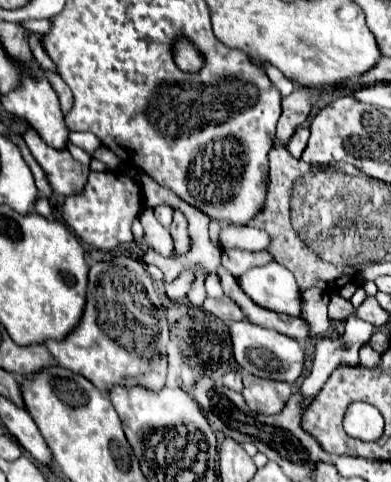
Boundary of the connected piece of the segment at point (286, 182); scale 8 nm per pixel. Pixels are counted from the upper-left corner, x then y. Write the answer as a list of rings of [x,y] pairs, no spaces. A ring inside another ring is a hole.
[[[273,146],[273,150],[269,152],[269,164],[271,164],[271,172],[269,172],[269,192],[267,192],[267,202],[265,202],[265,210],[261,214],[257,214],[249,226],[257,226],[263,228],[271,234],[271,246],[269,252],[275,256],[275,260],[289,268],[289,272],[293,272],[293,276],[297,278],[297,284],[301,290],[307,288],[321,288],[321,290],[329,290],[329,282],[337,280],[337,290],[347,284],[351,280],[353,274],[349,274],[347,270],[343,272],[343,268],[335,266],[335,264],[327,264],[321,256],[315,256],[315,252],[311,252],[311,248],[307,248],[307,244],[303,244],[303,240],[299,238],[299,234],[295,232],[295,228],[291,228],[291,208],[289,208],[289,200],[291,200],[291,192],[295,186],[295,168],[299,168],[299,160],[295,160],[287,148],[283,146]]]

